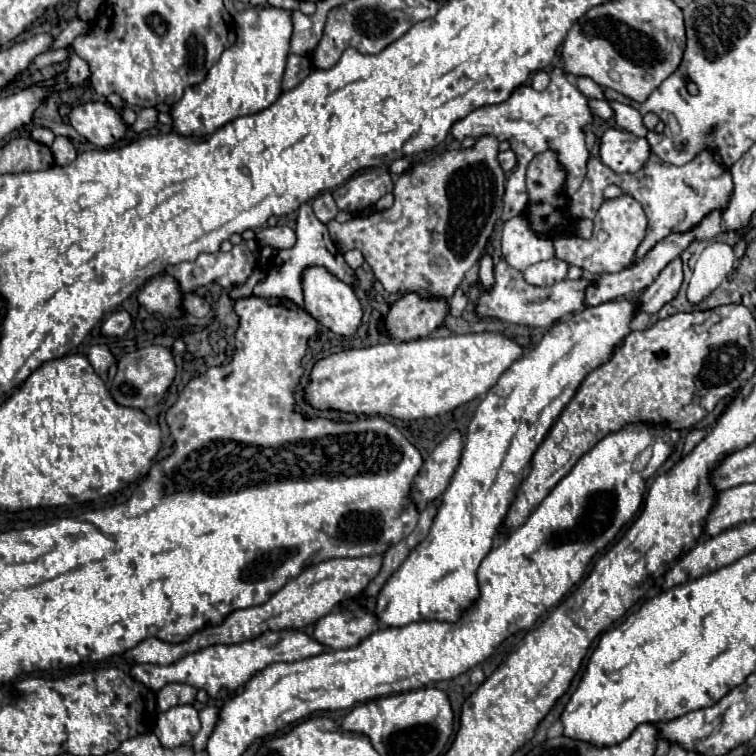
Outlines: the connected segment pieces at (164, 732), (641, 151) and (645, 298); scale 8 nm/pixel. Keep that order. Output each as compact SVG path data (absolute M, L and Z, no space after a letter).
M174 706L168 712L158 716L154 734L160 738L162 746L176 748L182 744L190 744L192 738L200 730L200 718L194 706Z
M606 130L600 138L600 158L602 162L618 174L638 172L646 158L650 156L650 146L646 138L638 138L626 130Z
M680 258L672 260L660 276L642 292L636 312L638 314L656 314L664 304L672 302L682 286L682 262Z

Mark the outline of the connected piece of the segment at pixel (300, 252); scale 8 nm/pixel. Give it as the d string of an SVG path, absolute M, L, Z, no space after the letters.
M302 204L298 210L298 224L296 224L296 246L288 248L288 250L278 250L278 254L272 260L270 272L266 276L264 282L258 282L254 286L254 296L260 298L288 298L292 302L296 302L298 306L304 306L304 290L300 286L300 274L304 274L304 270L308 266L324 266L330 274L334 274L336 278L340 278L342 282L346 282L348 286L356 284L356 272L346 264L344 256L336 250L328 228L314 216L310 204Z

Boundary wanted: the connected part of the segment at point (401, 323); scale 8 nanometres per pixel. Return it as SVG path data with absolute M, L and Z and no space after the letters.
M404 294L390 306L384 332L404 342L426 338L440 326L446 314L448 302L444 298L424 300L418 294Z

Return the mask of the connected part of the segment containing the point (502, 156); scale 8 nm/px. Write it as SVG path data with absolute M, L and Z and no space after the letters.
M506 150L506 152L498 154L498 162L500 162L500 166L502 166L504 172L510 172L516 166L516 156L514 156L512 150Z

